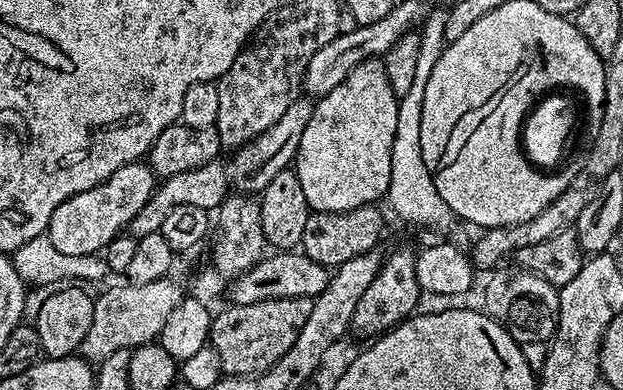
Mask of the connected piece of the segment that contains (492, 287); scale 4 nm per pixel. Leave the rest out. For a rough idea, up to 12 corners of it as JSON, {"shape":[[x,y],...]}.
{"shape":[[515,264],[487,275],[482,310],[533,371],[556,335],[560,292]]}

